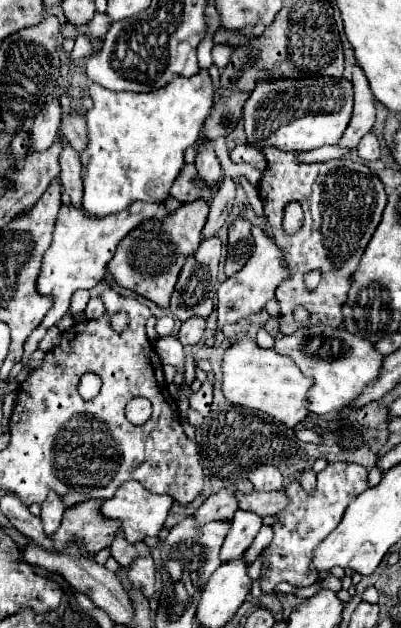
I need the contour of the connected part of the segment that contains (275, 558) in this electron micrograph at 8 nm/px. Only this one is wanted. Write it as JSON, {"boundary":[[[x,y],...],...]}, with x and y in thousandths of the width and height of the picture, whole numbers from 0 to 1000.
{"boundary":[[[835,734],[820,737],[800,753],[791,753],[791,779],[781,788],[766,788],[746,769],[721,769],[716,788],[726,801],[706,817],[691,817],[696,830],[681,836],[686,855],[671,868],[671,881],[656,890],[656,903],[671,896],[671,912],[656,909],[656,941],[676,941],[691,928],[716,925],[736,935],[766,935],[796,925],[791,909],[776,903],[781,881],[791,868],[850,833],[850,823],[865,804],[915,779],[915,747],[890,737]]]}

